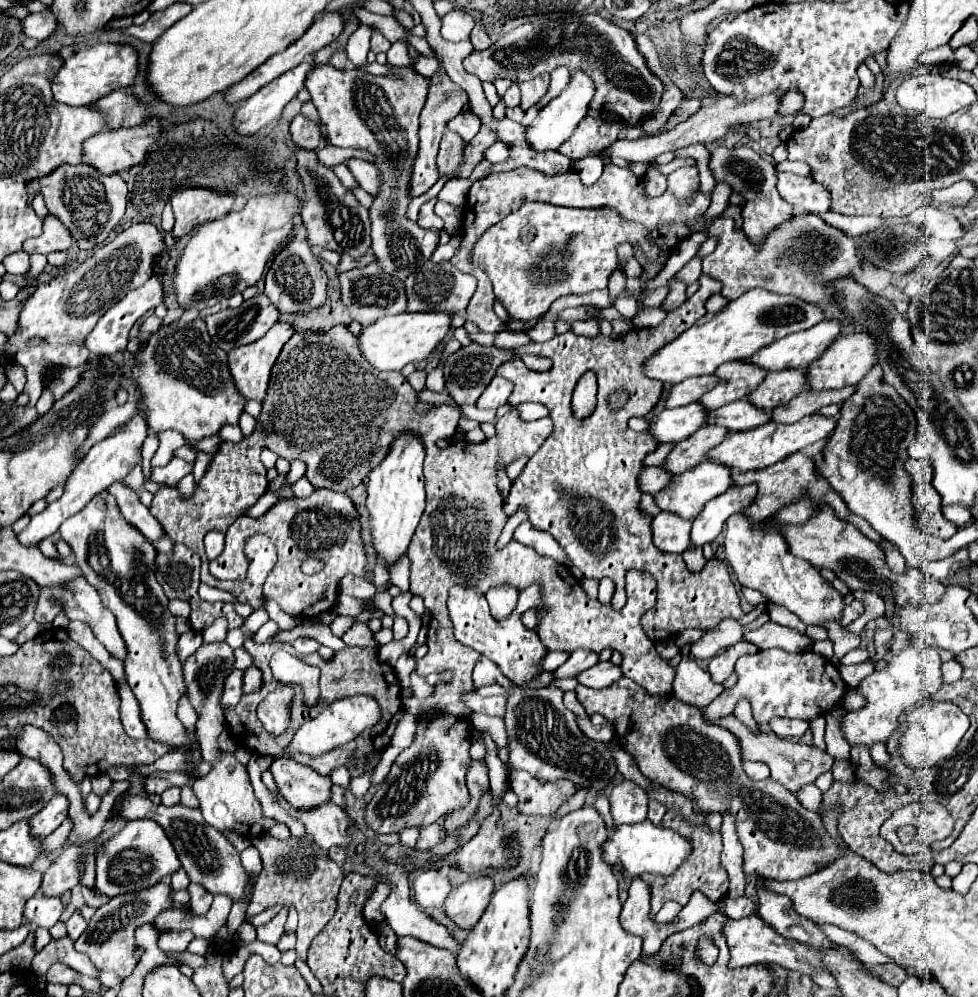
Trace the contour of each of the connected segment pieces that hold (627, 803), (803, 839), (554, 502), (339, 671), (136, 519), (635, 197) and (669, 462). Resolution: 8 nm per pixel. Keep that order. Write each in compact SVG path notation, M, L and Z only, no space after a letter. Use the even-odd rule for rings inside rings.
M624 780L614 786L610 796L610 810L614 822L620 824L636 824L644 822L648 814L648 794L632 780Z
M620 678L616 684L602 690L578 686L576 696L584 704L588 714L598 712L606 718L612 718L612 722L616 722L616 742L626 752L638 758L638 768L646 778L670 788L672 792L684 794L706 814L734 816L736 834L738 834L740 844L744 846L744 872L746 874L756 872L766 878L792 880L792 878L808 876L816 872L818 866L832 864L838 858L838 846L828 836L822 824L822 818L816 812L806 810L798 802L798 798L790 790L780 786L776 780L766 778L766 780L754 782L752 778L748 778L746 772L742 770L740 740L724 726L714 726L714 724L704 722L700 708L688 706L676 700L674 696L648 696L646 690L640 688L630 678Z
M700 276L698 282L700 282L698 292L692 298L688 298L680 308L670 312L666 316L666 320L656 328L636 328L620 338L610 338L610 336L586 338L586 336L578 336L568 330L568 332L558 334L552 340L544 343L546 348L543 350L543 356L554 362L548 372L532 372L520 360L522 354L538 354L538 347L541 349L542 343L514 348L514 354L518 354L518 356L514 360L508 360L504 366L498 366L498 370L496 370L498 376L510 380L514 385L508 399L509 404L541 402L548 408L549 417L554 422L552 434L544 440L544 444L538 448L538 452L528 460L528 464L522 470L522 474L518 476L518 480L512 484L510 494L504 504L506 514L510 516L518 506L526 506L528 516L530 516L530 524L538 530L552 534L560 542L560 546L566 550L568 562L580 564L580 570L586 576L612 578L616 584L616 592L614 592L616 598L610 600L610 606L614 610L624 606L624 574L630 568L644 570L644 572L652 574L654 580L658 582L658 600L656 600L656 606L650 609L650 612L646 612L640 620L644 634L652 640L672 638L674 634L678 634L684 628L712 630L714 626L718 626L726 618L738 620L742 616L740 598L738 598L738 592L730 580L726 562L720 558L710 558L700 572L690 572L680 554L668 554L668 552L662 552L654 546L654 542L652 542L652 520L654 518L644 514L638 506L640 496L642 496L642 490L638 486L638 478L640 478L640 472L644 470L644 458L658 448L658 440L648 434L632 432L628 428L628 420L632 416L646 416L648 412L652 412L656 402L662 396L662 384L644 374L644 366L646 366L644 362L648 358L652 358L660 350L660 346L666 346L668 342L676 340L698 318L702 318L706 314L706 308L704 308L706 300L712 294L722 290L722 284L714 278ZM586 370L594 370L598 376L598 404L590 416L586 416L584 420L578 420L570 408L570 398L572 398L572 390L574 390L578 378Z
M344 648L340 652L336 652L336 656L326 662L322 660L318 654L312 654L306 658L308 664L316 664L322 674L320 678L320 688L322 688L322 694L330 696L330 702L336 700L336 698L344 698L344 696L356 696L356 694L368 694L372 696L378 706L380 706L380 720L368 728L366 732L362 732L360 736L356 736L352 742L344 744L344 746L338 746L334 748L332 752L324 754L324 758L318 758L316 760L316 770L326 776L330 774L336 766L344 766L346 764L346 758L350 752L356 752L356 760L358 760L358 766L354 770L350 770L352 776L360 776L364 770L366 770L366 762L368 762L368 756L374 754L374 752L380 752L384 750L388 744L390 744L390 738L392 738L392 732L396 728L396 722L400 720L402 716L402 702L400 702L400 684L398 684L398 678L396 678L396 672L390 664L378 660L378 652L372 650L372 648Z
M118 481L114 482L108 490L110 490L110 494L116 496L118 506L120 506L124 518L128 518L128 522L132 522L132 526L136 526L148 540L160 540L160 538L164 538L164 530L162 530L160 522L140 502L138 494L133 489Z
M614 164L604 166L604 174L600 180L592 186L584 186L574 170L560 172L554 176L548 176L540 170L520 166L510 172L496 172L490 174L488 178L476 182L470 192L468 192L468 202L466 202L466 212L464 212L464 226L462 226L462 242L460 250L452 256L450 264L458 268L460 272L472 274L478 280L478 288L474 296L470 298L470 304L466 306L466 320L474 322L482 332L500 332L500 330L512 330L502 326L502 320L494 312L495 294L488 294L488 276L484 270L476 270L468 264L468 250L472 248L472 242L492 224L498 220L506 218L510 212L518 210L524 202L546 202L546 204L556 204L556 206L570 206L570 208L598 208L598 206L610 206L618 210L624 218L632 222L640 222L648 226L648 230L658 230L660 226L672 226L672 224L686 224L690 230L696 228L696 218L706 212L710 206L710 196L698 192L694 202L682 204L672 198L672 194L662 194L660 198L644 198L644 180L638 178L630 168L618 168Z
M704 426L684 442L678 442L668 454L664 468L672 474L682 474L684 470L690 470L692 466L698 466L700 462L708 460L708 452L716 448L724 438L728 436L728 430L724 426Z

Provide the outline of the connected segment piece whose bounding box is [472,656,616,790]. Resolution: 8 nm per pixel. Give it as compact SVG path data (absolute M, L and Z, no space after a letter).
M480 658L472 680L476 688L485 684L498 684L508 690L508 702L504 712L504 724L508 734L508 760L506 760L506 774L512 770L528 770L540 782L556 782L560 778L572 780L580 786L588 786L600 790L614 774L616 764L608 748L600 742L590 740L576 724L576 716L564 706L562 690L554 686L544 688L516 688L510 678L506 678L500 668L488 660Z

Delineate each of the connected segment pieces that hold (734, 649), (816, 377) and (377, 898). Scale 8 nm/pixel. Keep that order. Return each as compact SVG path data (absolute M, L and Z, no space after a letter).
M740 640L740 642L728 646L728 648L722 650L718 656L712 658L712 662L710 662L710 666L708 666L708 674L712 676L712 680L714 680L716 684L720 684L720 682L724 682L728 676L732 676L734 664L736 664L736 660L738 660L740 656L744 656L744 654L756 654L756 652L758 652L758 648L756 648L752 642Z
M870 332L840 336L812 366L806 368L808 384L812 390L832 390L848 384L858 384L874 366L878 364L876 354L876 338Z
M382 881L378 884L373 895L366 901L364 907L364 917L368 920L370 925L376 926L383 922L380 908L390 892L390 886L386 882Z

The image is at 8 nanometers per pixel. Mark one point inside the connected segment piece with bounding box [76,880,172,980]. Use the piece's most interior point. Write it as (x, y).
(109, 941)

